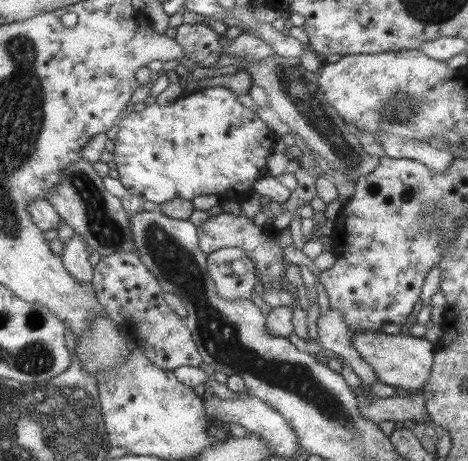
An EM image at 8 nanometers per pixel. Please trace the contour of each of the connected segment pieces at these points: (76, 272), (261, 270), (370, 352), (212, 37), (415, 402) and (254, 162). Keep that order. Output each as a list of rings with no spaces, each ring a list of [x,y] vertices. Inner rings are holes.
[[[72,234],[72,237],[65,241],[62,246],[60,257],[65,270],[73,276],[77,282],[91,282],[92,265],[90,264],[89,254],[85,250],[85,242],[79,234]]]
[[[226,209],[213,217],[208,217],[202,224],[196,227],[199,248],[201,252],[209,254],[218,248],[241,248],[245,256],[253,263],[254,273],[259,276],[264,290],[281,289],[281,276],[283,268],[288,265],[283,259],[282,248],[277,242],[272,243],[267,232],[257,227],[253,221],[240,212],[238,216],[233,215]]]
[[[359,330],[359,332],[351,333],[349,339],[351,339],[351,347],[373,370],[379,382],[405,391],[421,391],[431,373],[434,344],[424,337],[413,337],[406,333],[390,335],[373,330]]]
[[[203,23],[177,26],[174,39],[183,47],[183,58],[191,60],[193,66],[214,66],[221,55],[218,35]]]
[[[369,392],[356,396],[357,409],[366,420],[378,424],[392,421],[423,421],[425,409],[421,394],[377,398]]]
[[[222,86],[181,95],[167,106],[152,103],[142,111],[123,113],[112,134],[111,154],[119,182],[129,194],[157,205],[177,198],[191,201],[201,194],[215,194],[221,203],[224,200],[233,200],[233,205],[241,202],[264,170],[265,158],[278,143],[275,134],[257,117],[255,110],[241,105],[235,94]]]

